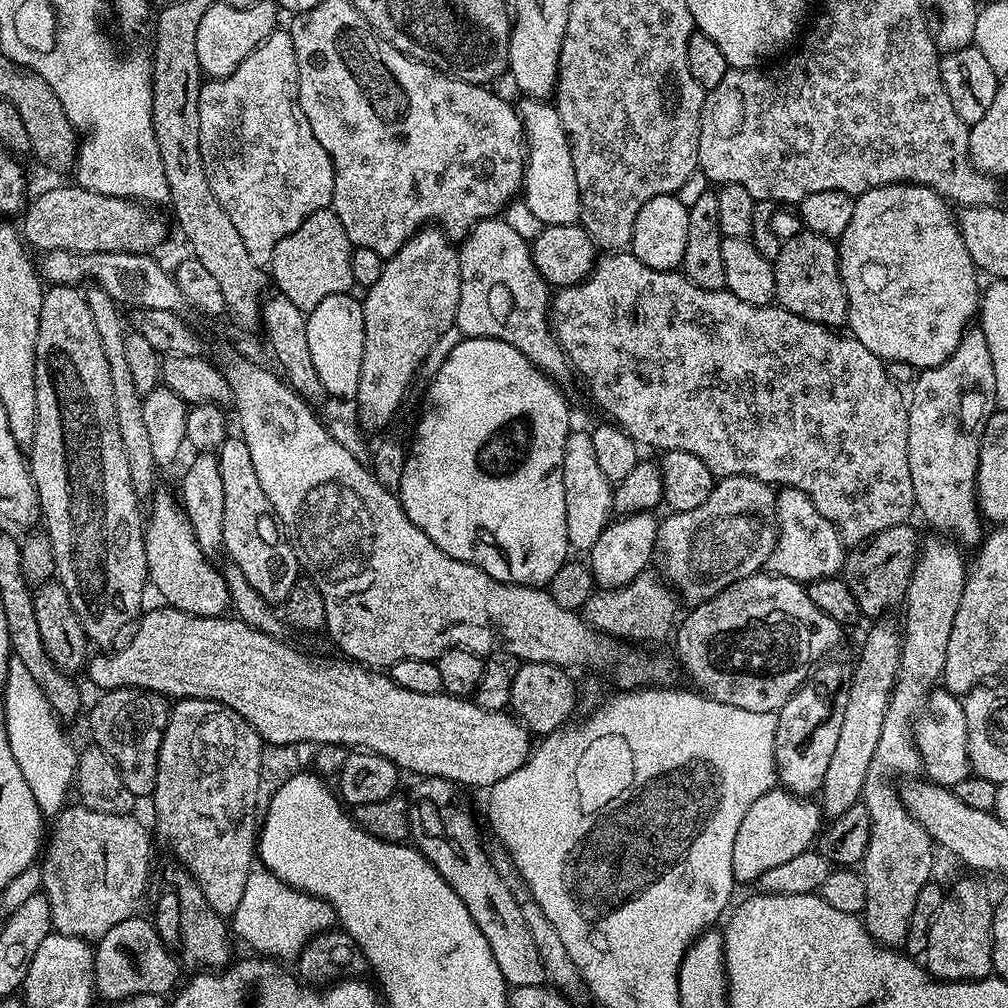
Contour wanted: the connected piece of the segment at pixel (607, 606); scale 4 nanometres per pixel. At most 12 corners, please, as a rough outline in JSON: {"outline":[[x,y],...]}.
{"outline":[[648,570],[593,591],[582,609],[597,632],[648,646],[669,639],[678,597]]}

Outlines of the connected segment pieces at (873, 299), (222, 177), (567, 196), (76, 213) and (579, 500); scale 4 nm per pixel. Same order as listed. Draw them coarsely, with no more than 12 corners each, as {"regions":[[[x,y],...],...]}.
{"regions":[[[921,184],[855,197],[838,241],[847,327],[936,368],[982,284]],[[291,31],[201,83],[198,146],[256,264],[332,207]],[[551,103],[518,111],[522,203],[546,226],[577,223],[580,191]],[[79,186],[23,209],[40,254],[155,253],[151,207]],[[587,431],[566,438],[568,547],[591,552],[613,515],[613,481]]]}

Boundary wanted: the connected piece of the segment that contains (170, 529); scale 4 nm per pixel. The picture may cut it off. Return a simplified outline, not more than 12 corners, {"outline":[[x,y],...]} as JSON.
{"outline":[[151,493],[144,533],[165,605],[222,616],[232,599],[175,495]]}

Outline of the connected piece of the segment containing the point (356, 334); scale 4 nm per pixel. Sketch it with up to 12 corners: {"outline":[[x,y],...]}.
{"outline":[[343,292],[307,313],[306,343],[329,397],[355,401],[363,306]]}

